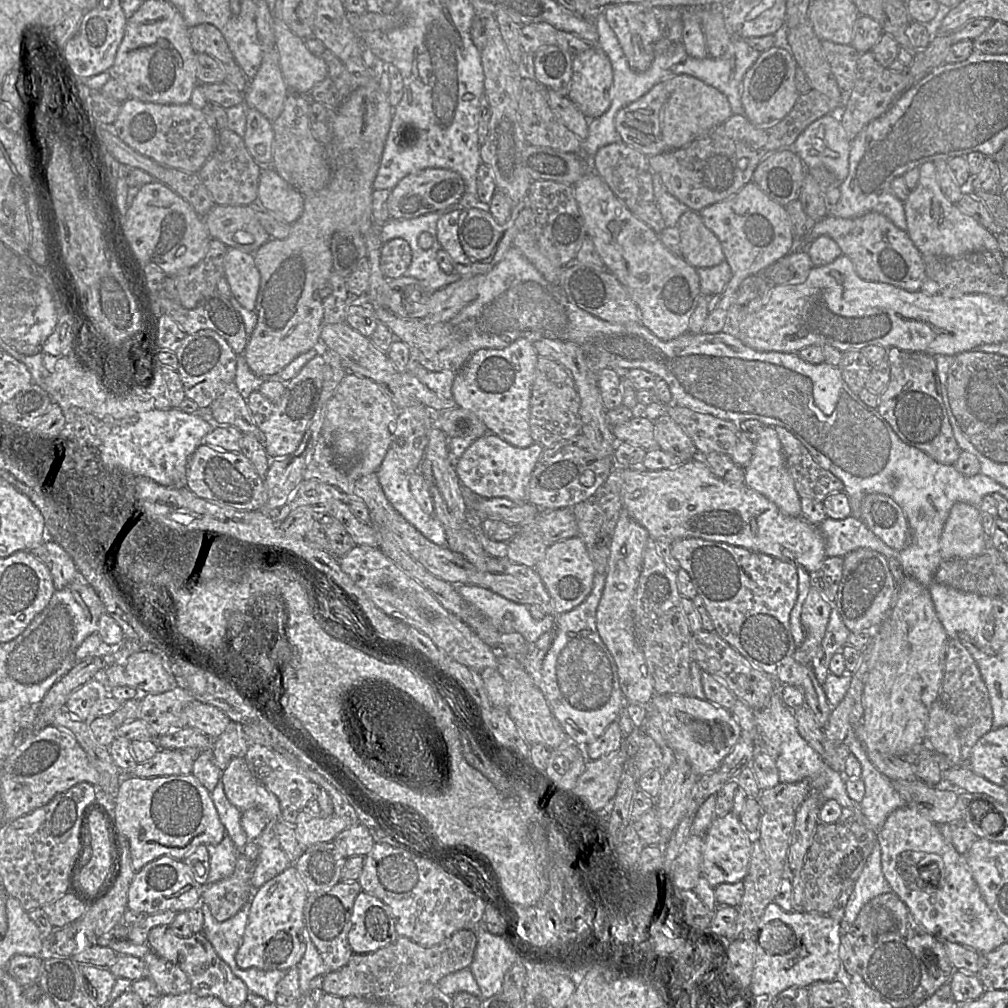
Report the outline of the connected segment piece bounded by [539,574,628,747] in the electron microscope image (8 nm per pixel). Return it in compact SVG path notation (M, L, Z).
M596 574L587 598L573 610L557 615L553 640L543 660L539 688L571 742L586 746L615 722L628 703L620 688L615 660L596 626L596 612L606 575Z

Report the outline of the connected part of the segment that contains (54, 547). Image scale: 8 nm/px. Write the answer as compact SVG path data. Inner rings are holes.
M46 540L29 552L49 568L56 591L65 588L76 578L73 558L58 543Z

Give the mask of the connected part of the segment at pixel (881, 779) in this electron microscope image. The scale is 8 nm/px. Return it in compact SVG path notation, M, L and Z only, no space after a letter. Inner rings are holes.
M855 733L849 735L844 742L849 747L850 754L854 755L861 764L860 778L865 784L865 794L859 802L858 811L864 815L873 829L879 831L886 818L907 803L892 786L892 782L869 760L862 742Z

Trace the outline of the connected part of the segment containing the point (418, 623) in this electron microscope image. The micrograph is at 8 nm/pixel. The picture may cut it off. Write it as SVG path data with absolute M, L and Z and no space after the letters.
M355 546L338 562L341 570L378 608L427 635L454 660L474 671L496 668L499 653L484 643L461 619L444 609L423 586L390 561L380 548Z

